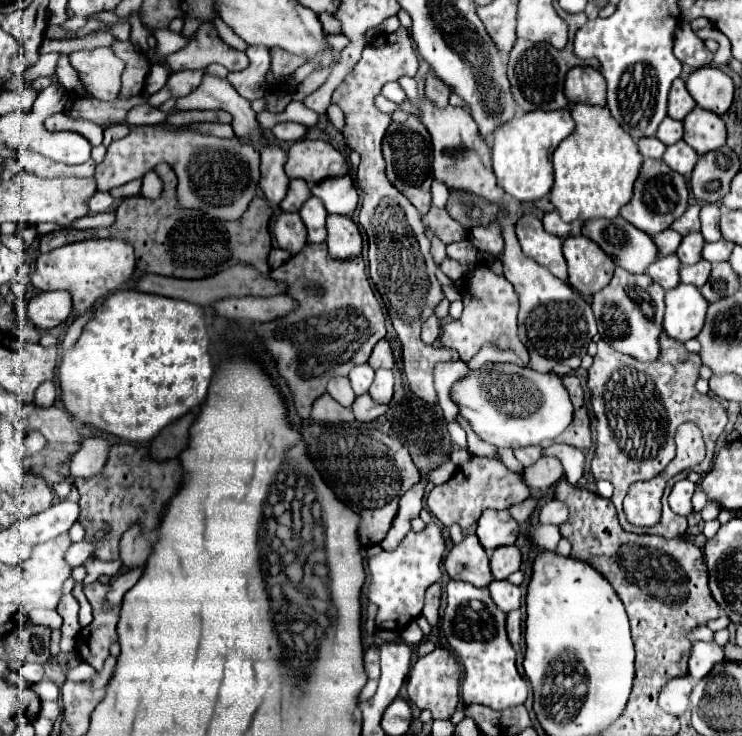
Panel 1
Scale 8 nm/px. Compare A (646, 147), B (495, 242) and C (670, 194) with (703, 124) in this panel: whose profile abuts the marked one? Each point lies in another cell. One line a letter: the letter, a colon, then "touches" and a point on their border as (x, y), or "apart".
A: apart
B: apart
C: apart

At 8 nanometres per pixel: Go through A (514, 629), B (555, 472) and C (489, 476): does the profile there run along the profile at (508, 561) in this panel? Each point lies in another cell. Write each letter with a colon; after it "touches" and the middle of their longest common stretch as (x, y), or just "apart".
A: apart
B: apart
C: apart

